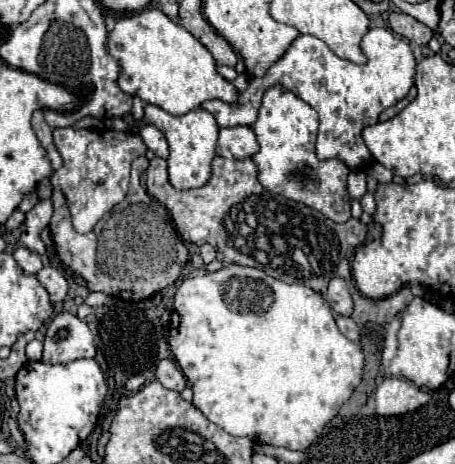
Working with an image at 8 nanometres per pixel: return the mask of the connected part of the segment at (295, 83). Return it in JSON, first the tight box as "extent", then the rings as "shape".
{"extent":[201,29,415,171],"shape":[[[369,29],[361,41],[361,49],[367,55],[365,65],[351,63],[337,57],[321,39],[313,35],[299,35],[287,53],[267,71],[263,79],[251,79],[249,87],[239,93],[239,105],[227,105],[223,101],[205,101],[201,107],[209,111],[219,127],[253,125],[257,119],[259,103],[267,87],[281,83],[285,89],[299,95],[319,113],[319,159],[339,159],[351,171],[365,169],[373,159],[361,137],[367,125],[375,125],[381,111],[401,101],[415,85],[415,55],[407,41],[393,35],[389,29]]]}

